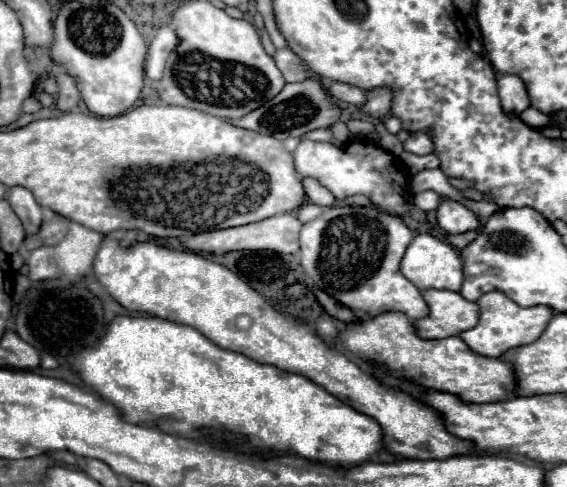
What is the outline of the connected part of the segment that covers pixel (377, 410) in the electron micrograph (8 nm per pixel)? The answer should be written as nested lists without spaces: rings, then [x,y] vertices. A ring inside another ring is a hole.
[[[104,237],[94,259],[94,275],[106,291],[132,313],[146,313],[194,327],[222,349],[242,353],[256,363],[274,365],[280,371],[302,375],[324,387],[346,405],[374,417],[384,429],[384,445],[392,453],[408,459],[448,459],[474,449],[470,441],[456,439],[446,431],[438,411],[424,407],[412,395],[396,387],[382,385],[344,351],[340,353],[328,347],[310,325],[280,315],[244,279],[194,251],[176,251],[154,243],[132,243],[124,249],[118,247],[112,237]],[[240,315],[250,317],[252,325],[248,329],[238,327],[236,319]]]

